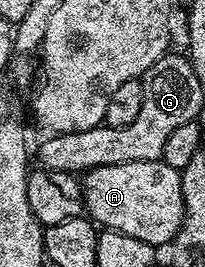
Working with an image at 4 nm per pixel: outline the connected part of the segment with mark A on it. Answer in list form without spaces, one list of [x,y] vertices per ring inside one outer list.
[[[162,160],[99,166],[83,175],[82,185],[84,209],[93,223],[105,230],[126,232],[151,246],[167,247],[184,219],[180,171]]]

